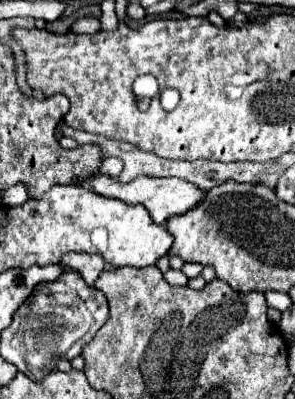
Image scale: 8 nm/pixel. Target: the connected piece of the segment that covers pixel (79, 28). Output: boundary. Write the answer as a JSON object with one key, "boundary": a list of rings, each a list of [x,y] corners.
{"boundary":[[[84,17],[84,19],[78,19],[70,27],[70,31],[78,33],[78,35],[82,35],[82,33],[96,33],[96,31],[100,31],[100,21],[94,19],[94,17]]]}

